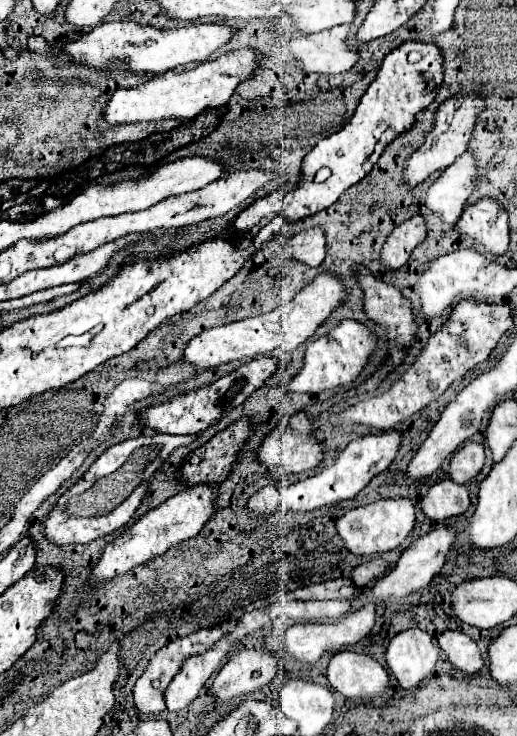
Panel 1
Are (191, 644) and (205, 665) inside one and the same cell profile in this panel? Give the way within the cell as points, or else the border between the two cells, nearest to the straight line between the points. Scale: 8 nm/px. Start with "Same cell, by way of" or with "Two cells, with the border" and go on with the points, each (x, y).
Two cells, with the border (167, 710), (164, 693), (170, 681), (178, 674), (178, 671), (180, 671), (188, 657), (205, 653), (208, 650)

